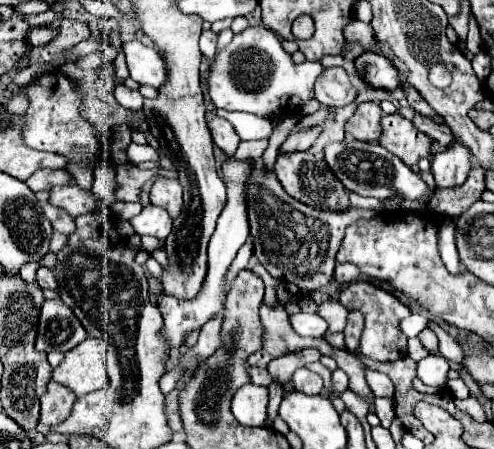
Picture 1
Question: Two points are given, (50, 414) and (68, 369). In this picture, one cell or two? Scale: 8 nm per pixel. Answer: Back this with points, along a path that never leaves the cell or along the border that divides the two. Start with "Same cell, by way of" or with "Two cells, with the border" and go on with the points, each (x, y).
Two cells, with the border (52, 379), (57, 384), (62, 384), (71, 392), (74, 392), (78, 399)

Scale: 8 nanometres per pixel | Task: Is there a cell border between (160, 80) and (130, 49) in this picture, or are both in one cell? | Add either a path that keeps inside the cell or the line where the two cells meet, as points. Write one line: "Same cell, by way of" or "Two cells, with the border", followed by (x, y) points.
Same cell, by way of (143, 68)

